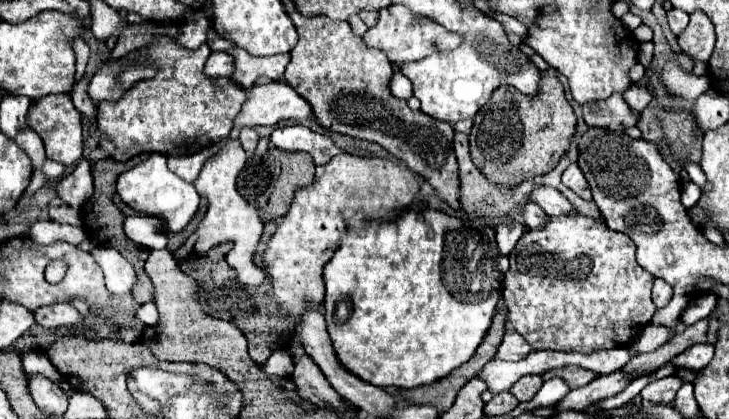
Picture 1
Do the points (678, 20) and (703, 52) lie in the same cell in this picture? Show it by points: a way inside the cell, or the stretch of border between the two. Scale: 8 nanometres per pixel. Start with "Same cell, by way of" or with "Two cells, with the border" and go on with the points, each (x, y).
Two cells, with the border (678, 37), (680, 37), (680, 34), (688, 27), (689, 14)

